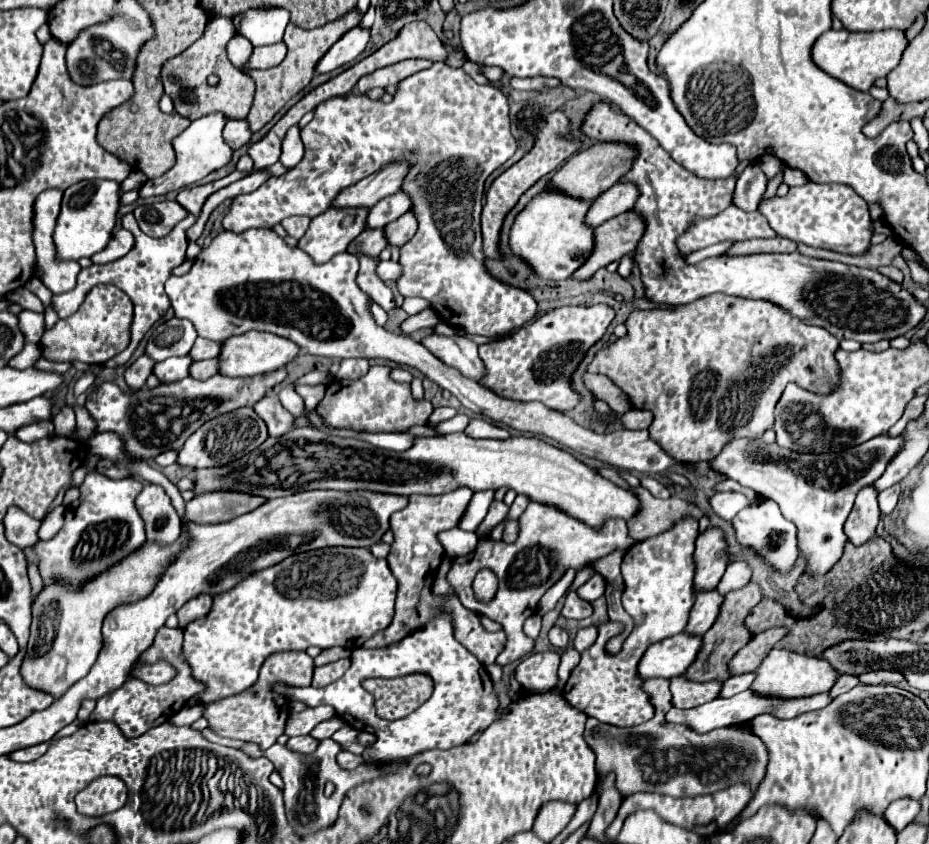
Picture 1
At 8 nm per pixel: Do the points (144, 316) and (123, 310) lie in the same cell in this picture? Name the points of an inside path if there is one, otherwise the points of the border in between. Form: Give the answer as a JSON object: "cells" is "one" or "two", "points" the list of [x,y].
{"cells":"two","points":[[88,294],[99,284],[110,284],[117,286],[133,302],[134,316],[133,325],[130,325],[130,344],[122,351]]}

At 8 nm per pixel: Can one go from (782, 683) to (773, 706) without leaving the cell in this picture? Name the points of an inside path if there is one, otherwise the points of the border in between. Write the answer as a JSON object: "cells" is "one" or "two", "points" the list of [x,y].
{"cells":"two","points":[[750,689],[761,696],[789,700],[829,693]]}

